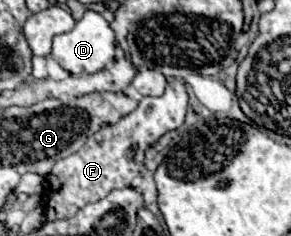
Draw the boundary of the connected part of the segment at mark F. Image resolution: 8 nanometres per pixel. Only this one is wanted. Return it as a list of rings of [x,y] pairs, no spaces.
[[[173,80],[173,82],[167,84],[167,88],[165,88],[165,92],[161,96],[157,96],[157,98],[151,98],[151,96],[143,98],[139,102],[137,110],[131,112],[129,116],[125,116],[119,124],[115,124],[115,126],[103,126],[97,134],[93,134],[85,142],[85,146],[79,152],[71,154],[69,158],[63,158],[63,160],[55,162],[55,166],[51,170],[51,176],[49,176],[51,178],[51,186],[47,190],[47,204],[49,204],[49,208],[53,208],[55,218],[57,220],[71,218],[85,204],[97,202],[97,200],[105,198],[115,188],[129,186],[131,180],[135,176],[139,176],[139,172],[143,168],[143,154],[145,154],[145,150],[153,142],[157,142],[165,132],[179,128],[183,124],[183,120],[185,120],[185,114],[187,114],[187,90],[185,90],[185,84],[181,80]]]

